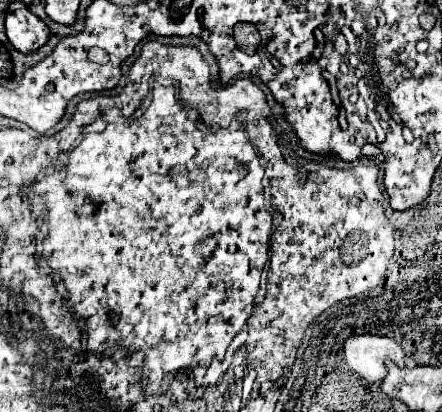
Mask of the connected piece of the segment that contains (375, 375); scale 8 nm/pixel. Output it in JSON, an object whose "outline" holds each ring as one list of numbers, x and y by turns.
{"outline":[[356,333,356,337,344,337,344,361,348,361,348,369,356,373,356,377,364,377,364,381,382,381,388,369,384,367,386,359,404,361,406,349,400,345,402,341,390,341,390,337,380,337,374,333]]}

